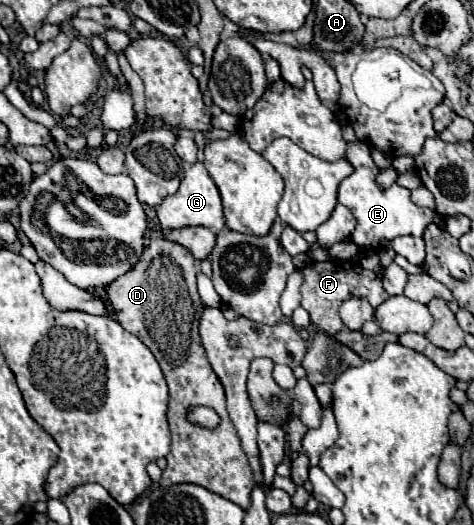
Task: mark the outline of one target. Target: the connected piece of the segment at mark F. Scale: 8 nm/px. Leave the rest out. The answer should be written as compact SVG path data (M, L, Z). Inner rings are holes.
M326 261L326 263L310 263L302 269L304 283L302 283L302 307L308 311L310 321L326 331L328 335L336 335L344 329L344 323L338 315L338 307L344 299L363 297L374 309L382 304L389 295L383 289L382 281L370 270L362 269L354 261Z

